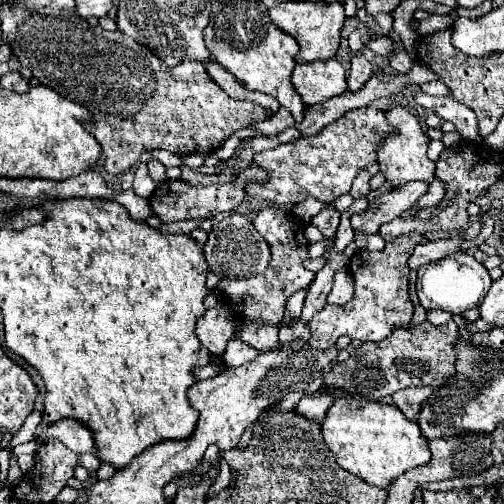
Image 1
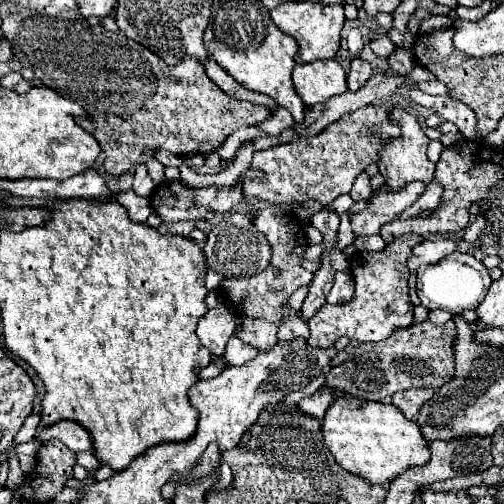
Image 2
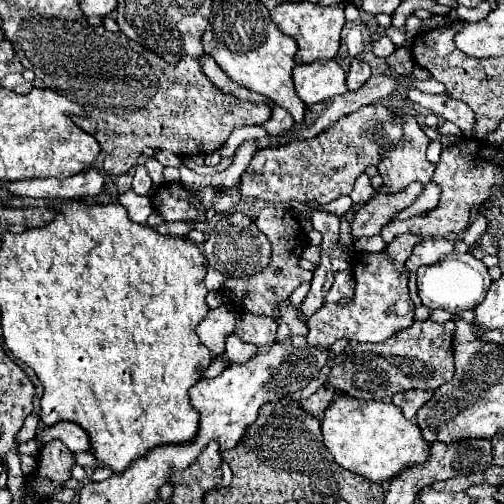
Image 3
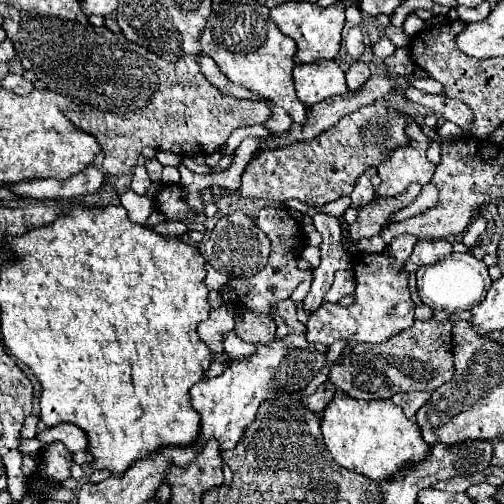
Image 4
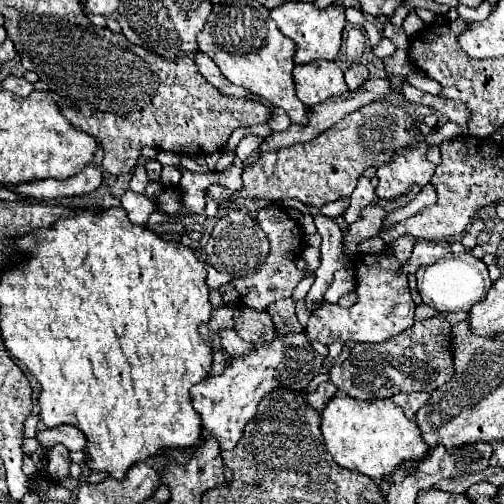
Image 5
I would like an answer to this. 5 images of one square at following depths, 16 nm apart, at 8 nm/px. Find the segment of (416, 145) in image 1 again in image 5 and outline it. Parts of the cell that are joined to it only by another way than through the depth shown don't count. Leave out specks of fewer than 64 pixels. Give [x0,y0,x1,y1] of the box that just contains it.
[376,134,434,200]

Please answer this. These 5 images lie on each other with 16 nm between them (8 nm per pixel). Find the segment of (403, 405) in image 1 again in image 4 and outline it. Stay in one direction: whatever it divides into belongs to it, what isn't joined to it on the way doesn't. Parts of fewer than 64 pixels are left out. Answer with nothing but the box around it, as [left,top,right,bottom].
[392,392,430,420]

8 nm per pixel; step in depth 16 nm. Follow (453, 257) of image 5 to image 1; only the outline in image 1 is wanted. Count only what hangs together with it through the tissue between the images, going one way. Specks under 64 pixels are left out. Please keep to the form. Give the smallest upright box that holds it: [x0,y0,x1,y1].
[418,252,492,316]

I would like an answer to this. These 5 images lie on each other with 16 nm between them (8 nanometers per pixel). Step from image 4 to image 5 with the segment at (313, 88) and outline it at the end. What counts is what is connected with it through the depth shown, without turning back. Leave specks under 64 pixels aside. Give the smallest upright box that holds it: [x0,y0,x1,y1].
[294,60,348,106]

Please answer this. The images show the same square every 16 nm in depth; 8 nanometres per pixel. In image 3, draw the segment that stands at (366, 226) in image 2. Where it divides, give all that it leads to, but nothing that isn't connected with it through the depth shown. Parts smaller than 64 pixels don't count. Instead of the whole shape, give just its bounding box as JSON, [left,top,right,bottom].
[352,184,422,240]

